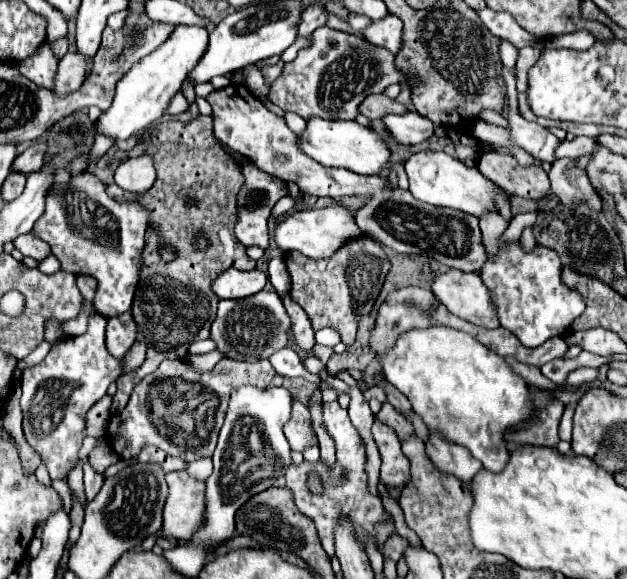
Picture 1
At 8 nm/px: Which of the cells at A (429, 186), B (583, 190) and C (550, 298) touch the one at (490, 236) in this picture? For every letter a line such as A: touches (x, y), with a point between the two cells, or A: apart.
A: touches (486, 210)
B: apart
C: touches (496, 246)

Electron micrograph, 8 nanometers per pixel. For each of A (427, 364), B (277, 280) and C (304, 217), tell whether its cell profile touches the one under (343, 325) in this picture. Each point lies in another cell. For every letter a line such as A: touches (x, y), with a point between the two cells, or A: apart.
A: apart
B: touches (288, 272)
C: touches (325, 256)

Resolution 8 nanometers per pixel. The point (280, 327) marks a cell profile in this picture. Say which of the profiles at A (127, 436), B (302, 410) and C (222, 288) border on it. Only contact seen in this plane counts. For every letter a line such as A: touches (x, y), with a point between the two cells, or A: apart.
A: touches (245, 360)
B: apart
C: touches (243, 298)

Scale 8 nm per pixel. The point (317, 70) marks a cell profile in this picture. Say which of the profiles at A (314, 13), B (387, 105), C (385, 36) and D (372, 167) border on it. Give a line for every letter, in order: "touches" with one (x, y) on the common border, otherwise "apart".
A: touches (318, 27)
B: touches (365, 98)
C: touches (377, 45)
D: touches (330, 119)

